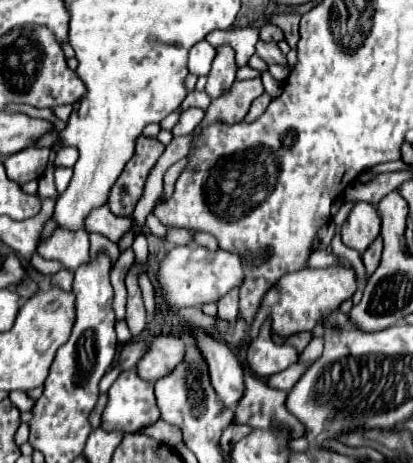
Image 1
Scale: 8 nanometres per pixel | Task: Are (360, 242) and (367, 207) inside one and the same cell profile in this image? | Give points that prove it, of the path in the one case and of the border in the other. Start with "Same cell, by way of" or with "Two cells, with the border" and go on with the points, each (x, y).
Same cell, by way of (364, 225)

